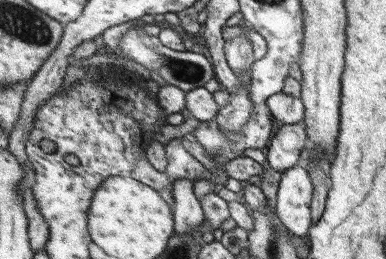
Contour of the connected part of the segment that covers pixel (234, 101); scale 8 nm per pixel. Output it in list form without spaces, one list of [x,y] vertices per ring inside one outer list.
[[[242,84],[236,92],[228,92],[228,94],[229,103],[220,107],[215,121],[227,132],[238,132],[247,125],[250,115],[253,113],[253,104]]]

